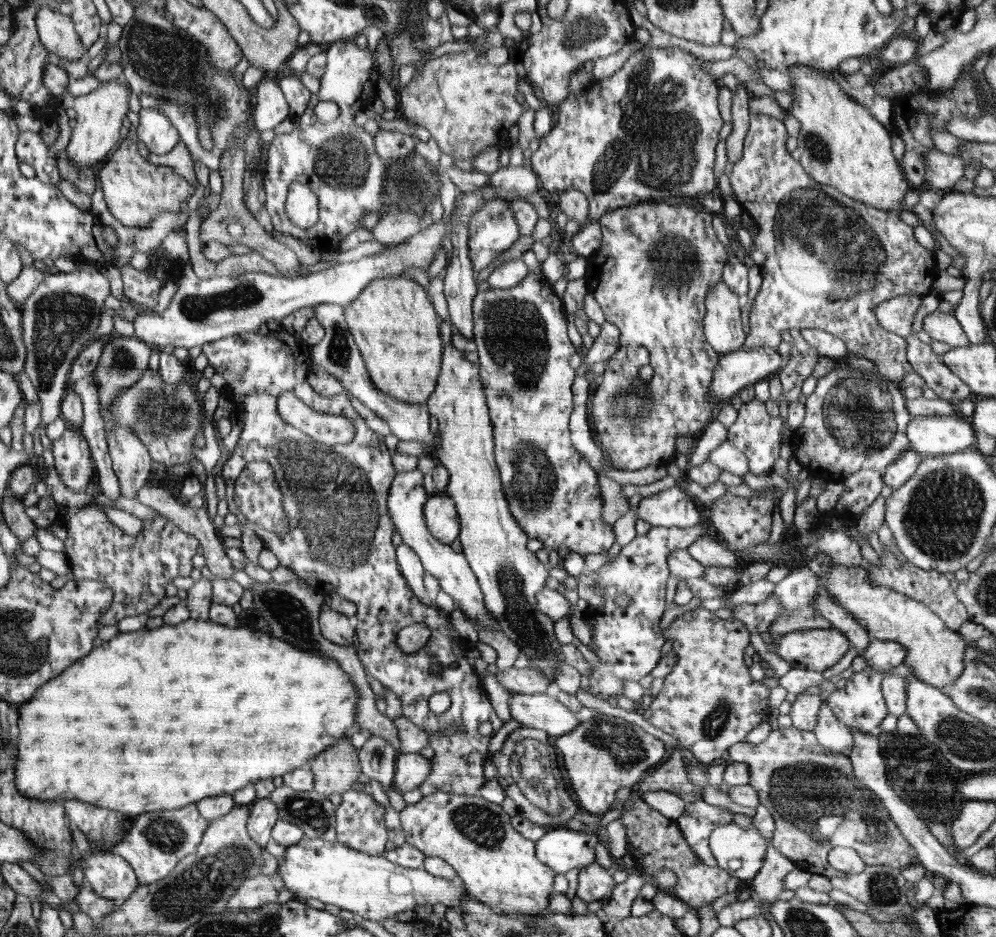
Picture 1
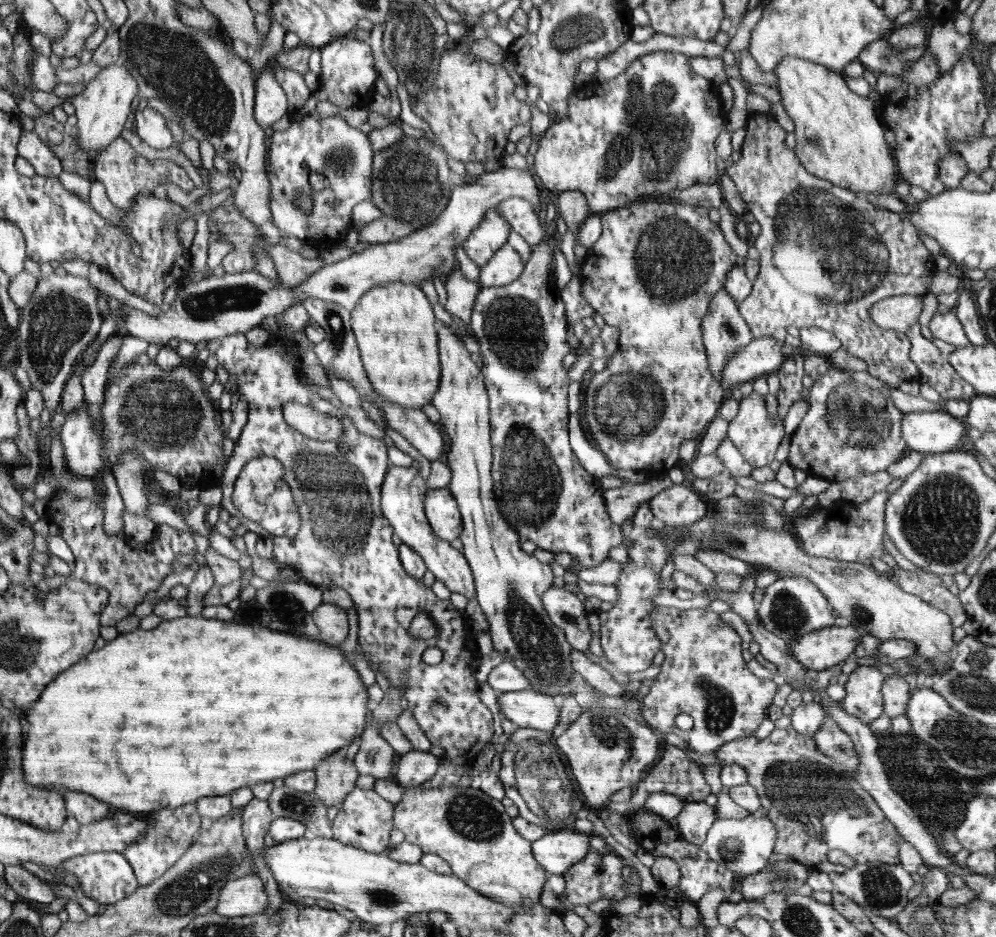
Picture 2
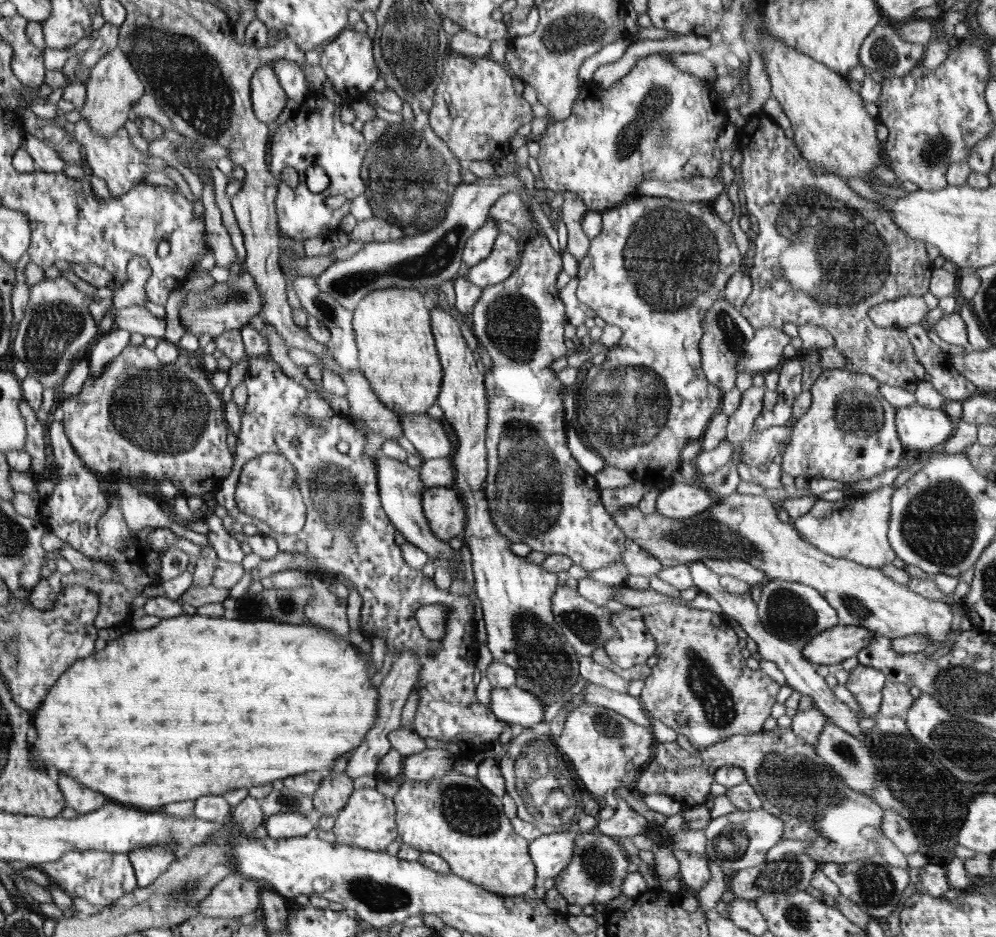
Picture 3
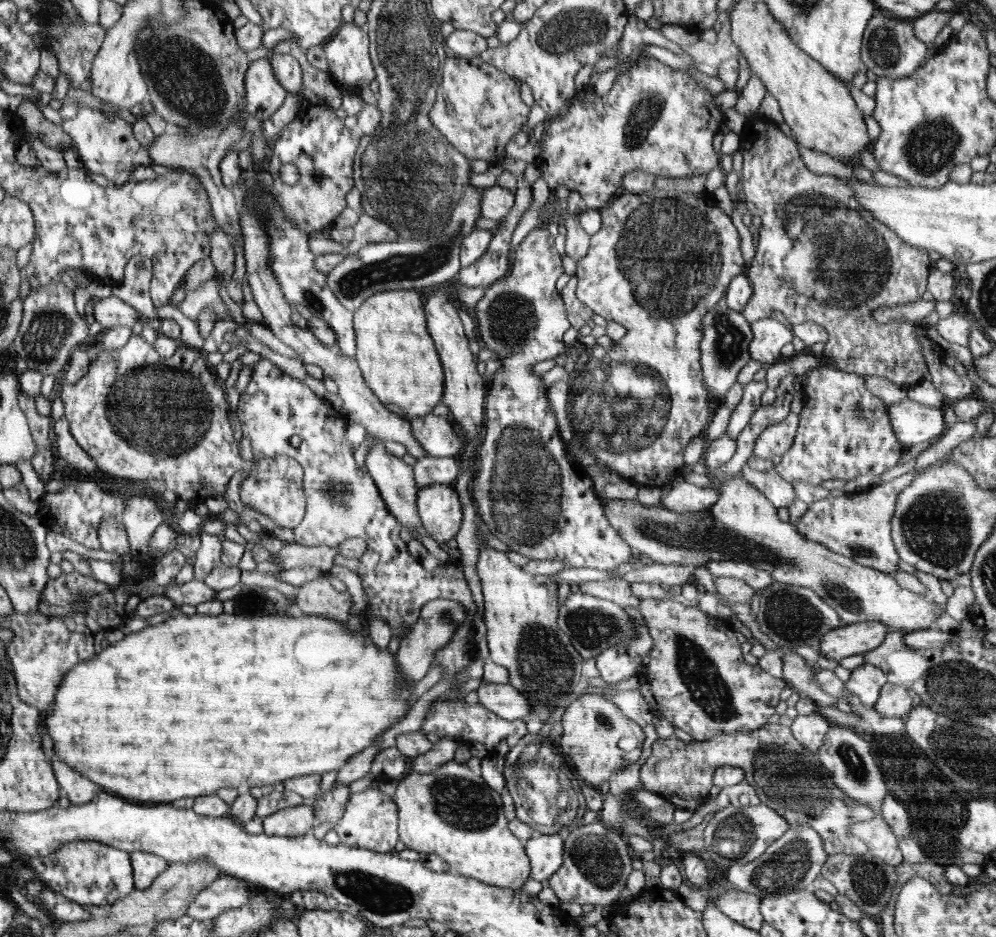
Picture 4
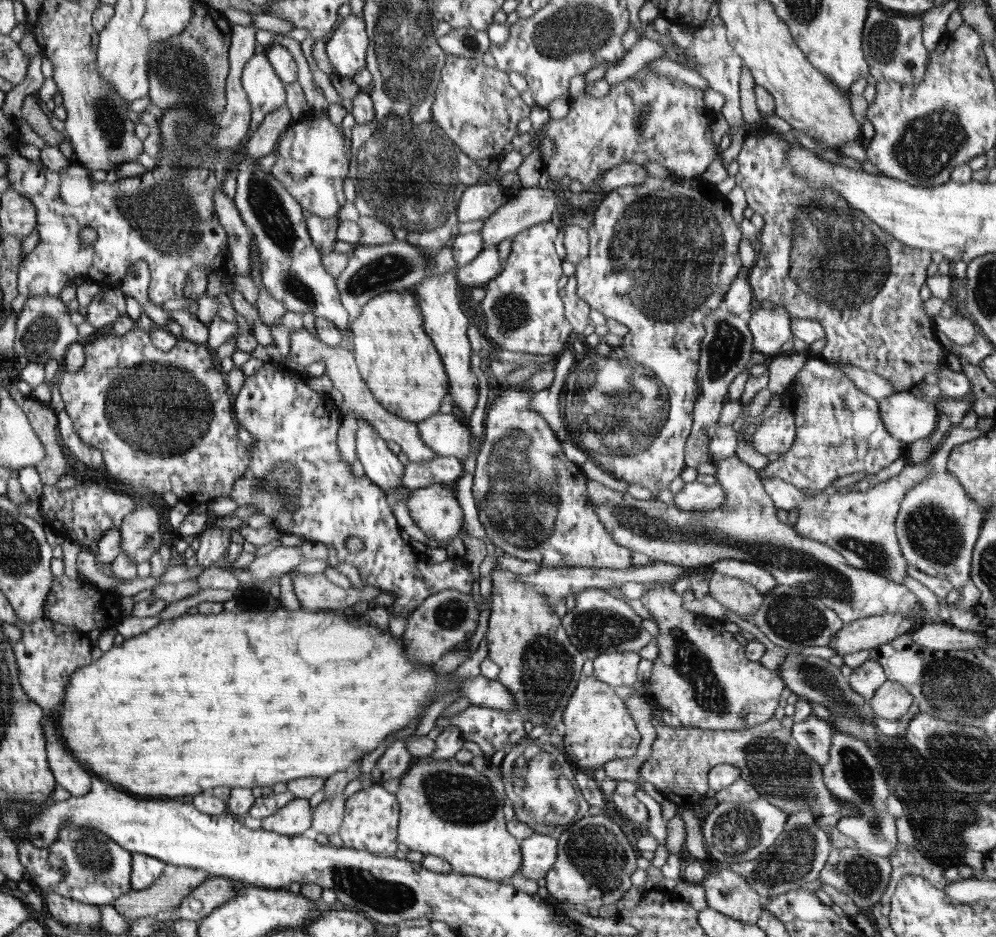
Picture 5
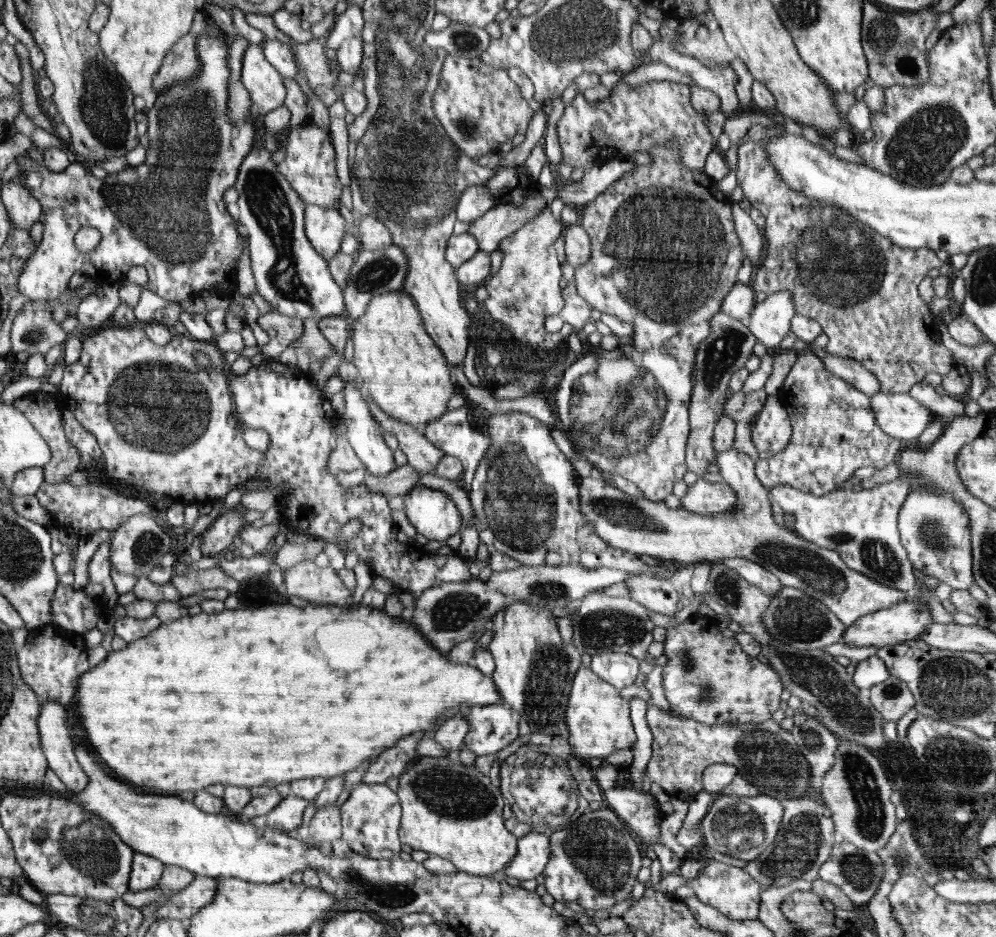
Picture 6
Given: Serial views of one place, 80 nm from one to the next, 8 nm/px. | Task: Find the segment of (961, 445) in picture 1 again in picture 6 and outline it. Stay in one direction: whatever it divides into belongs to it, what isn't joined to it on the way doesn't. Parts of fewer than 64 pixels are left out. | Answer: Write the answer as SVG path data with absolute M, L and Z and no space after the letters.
M877 392L869 397L876 424L896 439L916 440L924 428L935 418L935 414L918 402L909 392Z

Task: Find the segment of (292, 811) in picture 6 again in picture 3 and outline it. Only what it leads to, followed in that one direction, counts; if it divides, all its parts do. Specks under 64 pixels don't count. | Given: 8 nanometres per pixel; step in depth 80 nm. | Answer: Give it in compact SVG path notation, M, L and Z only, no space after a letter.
M301 812L275 814L266 818L265 827L268 837L285 839L312 835L314 824Z

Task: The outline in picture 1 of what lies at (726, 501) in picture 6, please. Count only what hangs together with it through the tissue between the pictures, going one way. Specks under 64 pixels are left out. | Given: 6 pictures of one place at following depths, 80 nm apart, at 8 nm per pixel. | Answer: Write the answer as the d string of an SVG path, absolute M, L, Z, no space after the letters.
M674 485L666 491L642 498L637 508L638 519L652 527L689 528L702 523L701 505L692 502L682 488Z

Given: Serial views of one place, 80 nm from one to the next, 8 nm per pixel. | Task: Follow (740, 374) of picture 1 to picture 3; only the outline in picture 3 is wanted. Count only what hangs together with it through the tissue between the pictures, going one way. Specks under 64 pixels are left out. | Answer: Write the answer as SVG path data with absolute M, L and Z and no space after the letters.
M774 327L756 329L737 364L737 374L744 371L765 374L777 370L786 360L782 350L790 344L790 339L782 329Z

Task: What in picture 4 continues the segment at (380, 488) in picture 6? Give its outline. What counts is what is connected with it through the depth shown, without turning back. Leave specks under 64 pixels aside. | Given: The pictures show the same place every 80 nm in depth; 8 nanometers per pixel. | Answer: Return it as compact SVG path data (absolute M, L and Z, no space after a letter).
M426 455L412 466L416 486L421 489L436 483L446 485L460 475L458 458Z

